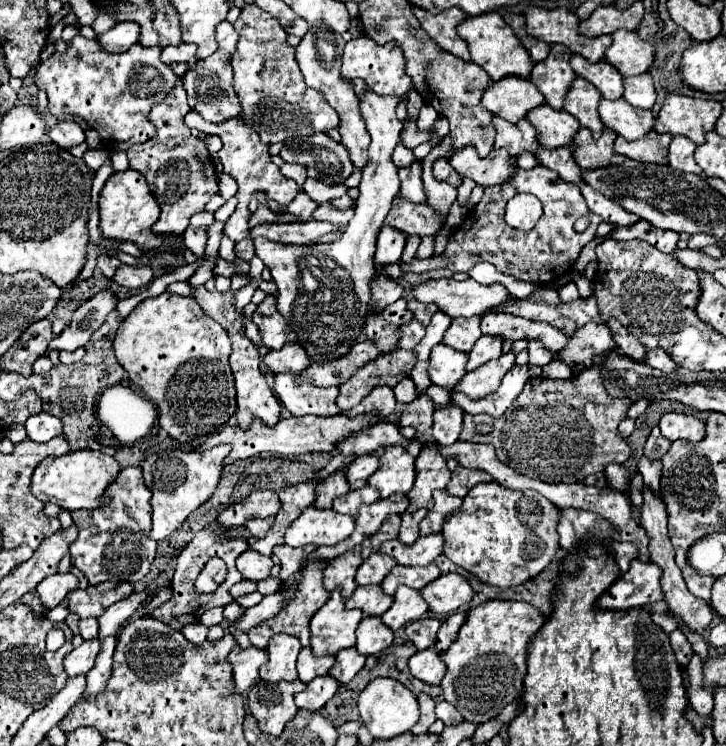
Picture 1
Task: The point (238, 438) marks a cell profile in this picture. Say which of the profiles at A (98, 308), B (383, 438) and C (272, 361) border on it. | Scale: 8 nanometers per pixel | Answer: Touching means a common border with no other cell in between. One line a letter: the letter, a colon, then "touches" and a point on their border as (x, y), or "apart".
A: apart
B: touches (355, 435)
C: apart

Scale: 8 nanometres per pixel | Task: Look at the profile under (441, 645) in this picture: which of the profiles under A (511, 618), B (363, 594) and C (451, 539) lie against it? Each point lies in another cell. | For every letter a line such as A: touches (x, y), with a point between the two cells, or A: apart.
A: touches (457, 635)
B: apart
C: apart

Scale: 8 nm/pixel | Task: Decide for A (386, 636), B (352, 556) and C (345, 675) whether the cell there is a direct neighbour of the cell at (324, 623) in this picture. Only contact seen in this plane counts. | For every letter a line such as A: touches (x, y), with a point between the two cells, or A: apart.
A: touches (356, 630)
B: touches (340, 592)
C: touches (345, 648)

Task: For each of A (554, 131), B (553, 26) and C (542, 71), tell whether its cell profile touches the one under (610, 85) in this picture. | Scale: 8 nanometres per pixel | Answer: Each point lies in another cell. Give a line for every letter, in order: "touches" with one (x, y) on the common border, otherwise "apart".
A: apart
B: touches (587, 59)
C: touches (571, 66)

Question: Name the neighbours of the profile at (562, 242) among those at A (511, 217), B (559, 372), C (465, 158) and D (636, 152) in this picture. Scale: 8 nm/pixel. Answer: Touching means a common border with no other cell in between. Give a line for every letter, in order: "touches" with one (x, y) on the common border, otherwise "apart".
A: touches (535, 223)
B: apart
C: touches (503, 183)
D: apart

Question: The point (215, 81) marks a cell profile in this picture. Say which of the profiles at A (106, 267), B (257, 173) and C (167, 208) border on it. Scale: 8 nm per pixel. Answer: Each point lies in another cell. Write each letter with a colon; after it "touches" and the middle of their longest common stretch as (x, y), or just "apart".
A: apart
B: touches (213, 122)
C: touches (186, 95)

